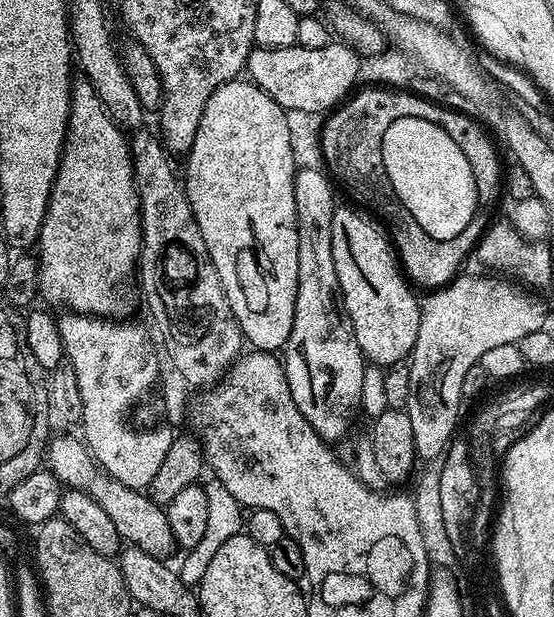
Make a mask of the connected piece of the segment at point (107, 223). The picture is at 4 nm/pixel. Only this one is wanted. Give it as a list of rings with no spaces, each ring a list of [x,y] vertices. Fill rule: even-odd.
[[[86,80],[76,81],[71,87],[71,111],[67,121],[67,143],[63,145],[63,159],[59,165],[59,171],[55,177],[55,183],[51,189],[51,195],[47,201],[45,220],[39,229],[39,241],[37,243],[37,265],[39,268],[39,294],[52,307],[63,306],[68,311],[77,314],[93,314],[100,318],[118,319],[131,306],[130,282],[137,274],[139,253],[143,247],[143,226],[139,223],[139,193],[135,187],[135,173],[131,163],[131,144],[128,135],[118,122],[112,120],[105,104],[100,100],[99,93],[95,91],[91,83]]]

